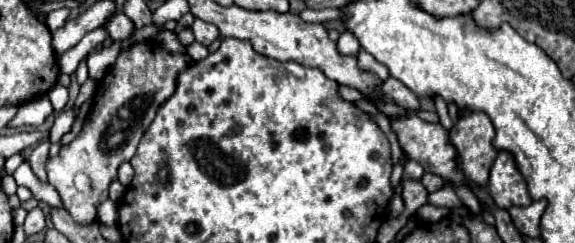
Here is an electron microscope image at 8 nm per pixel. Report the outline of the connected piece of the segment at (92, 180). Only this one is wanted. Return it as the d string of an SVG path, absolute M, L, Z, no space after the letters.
M138 42L132 44L128 50L122 50L116 66L98 82L96 96L92 102L92 110L80 130L80 134L64 148L60 148L60 154L46 162L48 182L60 192L60 198L64 202L64 208L70 212L70 216L80 224L90 224L96 218L96 206L100 206L104 200L108 200L108 186L118 176L118 166L126 160L130 160L136 154L136 146L150 126L150 122L156 116L156 110L174 94L176 88L176 76L188 68L190 56L182 54L170 54L166 52L158 42Z

